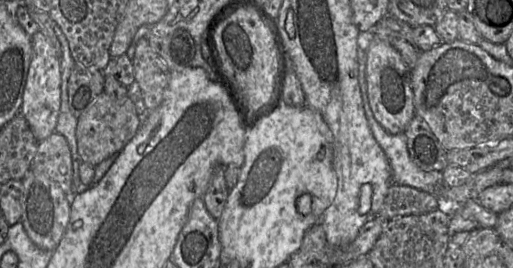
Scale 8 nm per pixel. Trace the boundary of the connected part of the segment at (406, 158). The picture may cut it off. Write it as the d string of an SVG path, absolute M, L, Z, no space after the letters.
M358 47L358 63L359 63L358 80L361 89L365 114L374 138L383 149L389 161L393 184L413 187L429 194L435 194L440 187L446 187L443 184L442 173L440 171L429 171L429 172L423 171L412 161L407 148L407 138L405 132L399 134L391 134L387 132L375 119L369 104L368 92L367 92L367 81L366 81L367 51L364 51L362 48L359 47Z

